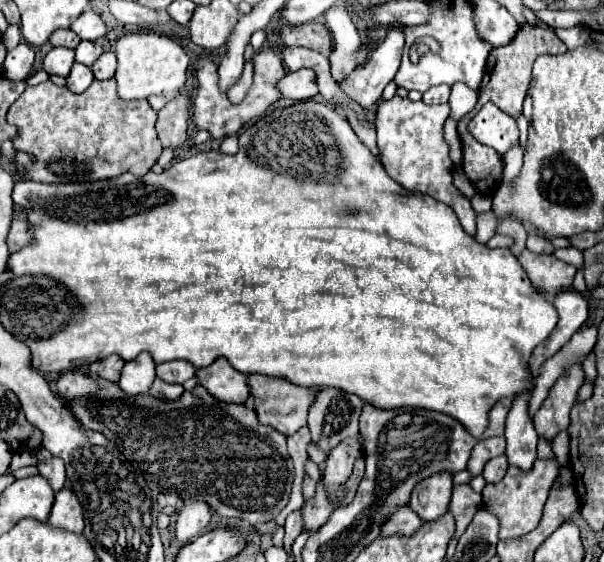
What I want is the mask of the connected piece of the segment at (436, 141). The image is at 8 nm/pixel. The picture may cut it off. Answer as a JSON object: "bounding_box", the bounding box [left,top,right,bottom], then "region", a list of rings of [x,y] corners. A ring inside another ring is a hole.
{"bounding_box":[375,99,475,235],"region":[[[381,99],[377,103],[375,129],[377,129],[377,147],[381,151],[381,161],[387,173],[409,191],[419,191],[431,195],[435,201],[449,205],[463,229],[469,235],[475,235],[475,211],[471,201],[463,197],[451,183],[451,159],[449,147],[443,139],[443,123],[449,117],[449,105],[425,105],[423,101],[411,99]]]}

